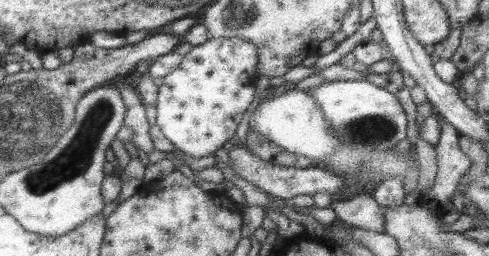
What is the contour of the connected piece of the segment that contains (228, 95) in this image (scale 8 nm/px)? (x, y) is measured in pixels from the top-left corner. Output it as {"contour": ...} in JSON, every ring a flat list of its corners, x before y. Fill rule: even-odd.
{"contour":[[222,37,194,46,159,86,155,107,161,132,176,149,197,159,225,147,254,100,259,79,257,64,257,48,238,37]]}

